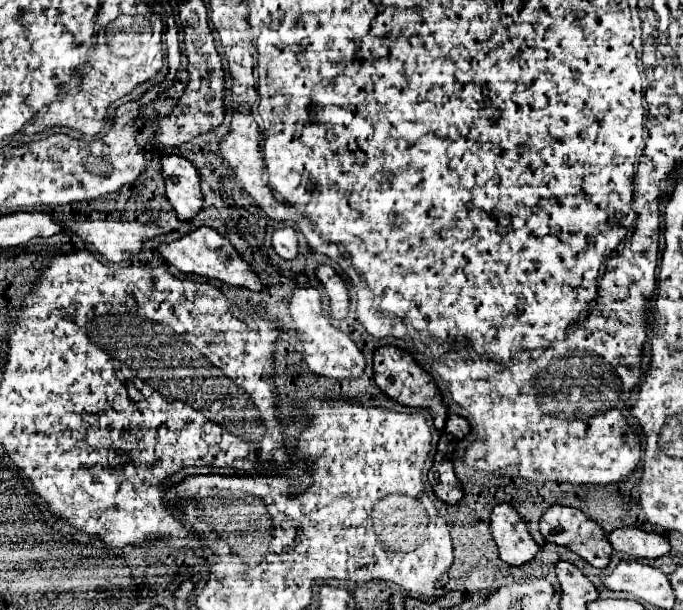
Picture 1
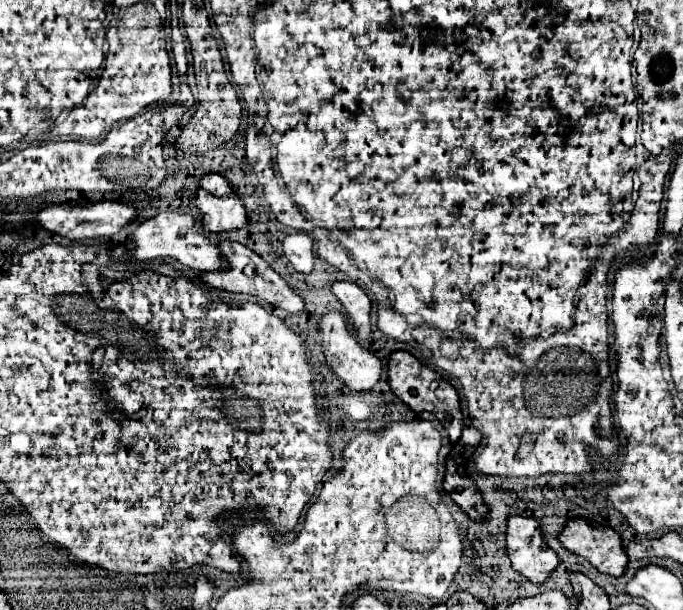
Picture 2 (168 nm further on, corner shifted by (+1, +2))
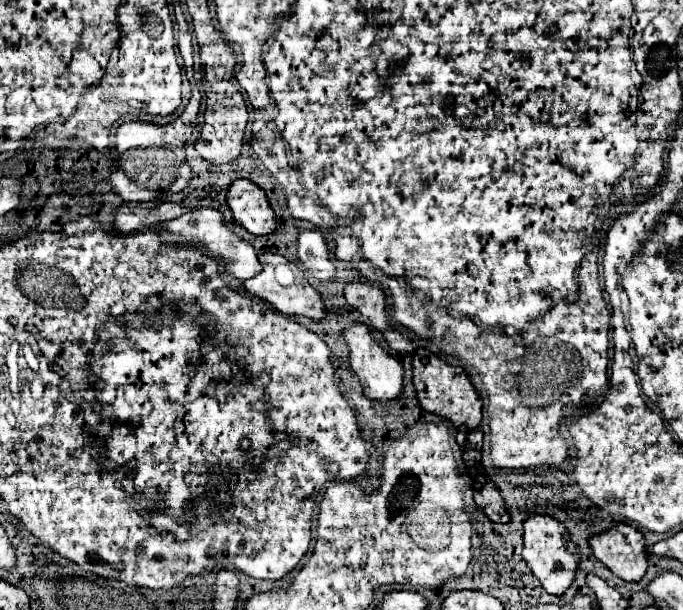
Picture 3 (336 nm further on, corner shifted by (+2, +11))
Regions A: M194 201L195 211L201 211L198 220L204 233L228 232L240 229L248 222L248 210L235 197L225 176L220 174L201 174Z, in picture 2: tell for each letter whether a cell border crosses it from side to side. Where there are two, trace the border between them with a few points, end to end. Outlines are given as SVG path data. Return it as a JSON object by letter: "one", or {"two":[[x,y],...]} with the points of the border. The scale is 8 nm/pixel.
{"A":"one"}

